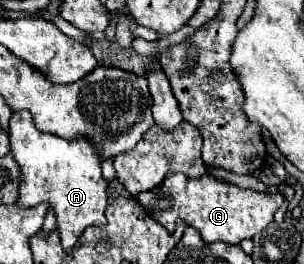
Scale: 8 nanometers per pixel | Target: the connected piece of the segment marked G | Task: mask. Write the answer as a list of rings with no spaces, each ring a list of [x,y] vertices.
[[[170,173],[164,177],[164,181],[158,187],[138,193],[136,201],[158,223],[162,223],[164,211],[176,213],[186,225],[194,227],[206,243],[222,241],[228,245],[238,245],[244,239],[252,239],[272,221],[274,213],[284,203],[284,195],[282,193],[268,195],[250,189],[238,189],[234,185],[216,181],[212,175],[188,179],[182,173]]]

